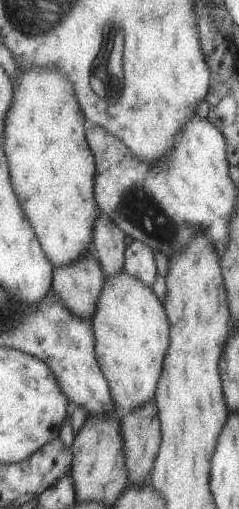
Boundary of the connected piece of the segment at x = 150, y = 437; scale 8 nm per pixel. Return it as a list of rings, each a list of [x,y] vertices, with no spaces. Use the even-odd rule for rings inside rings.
[[[154,398],[146,404],[123,412],[120,419],[122,454],[127,482],[142,486],[152,470],[161,441],[161,432]]]

